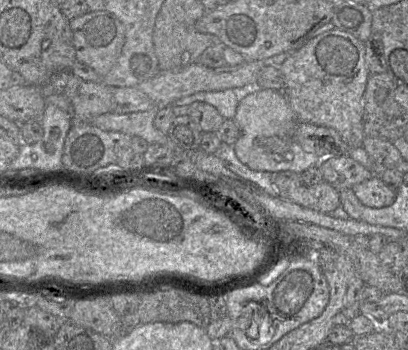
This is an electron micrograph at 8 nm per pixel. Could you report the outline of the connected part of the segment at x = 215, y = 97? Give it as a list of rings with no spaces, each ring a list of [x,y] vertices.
[[[234,89],[197,92],[175,101],[171,106],[189,106],[194,102],[204,102],[215,107],[224,119],[234,119],[243,92]]]

